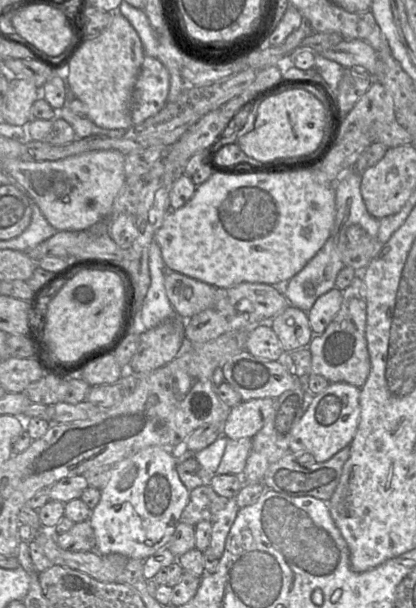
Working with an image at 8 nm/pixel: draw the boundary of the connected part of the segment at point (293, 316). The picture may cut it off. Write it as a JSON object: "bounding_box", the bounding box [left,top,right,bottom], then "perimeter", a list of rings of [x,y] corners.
{"bounding_box":[266,305,314,352],"perimeter":[[[288,305],[282,312],[266,323],[270,323],[280,340],[284,352],[308,347],[314,336],[308,313],[292,305]]]}

